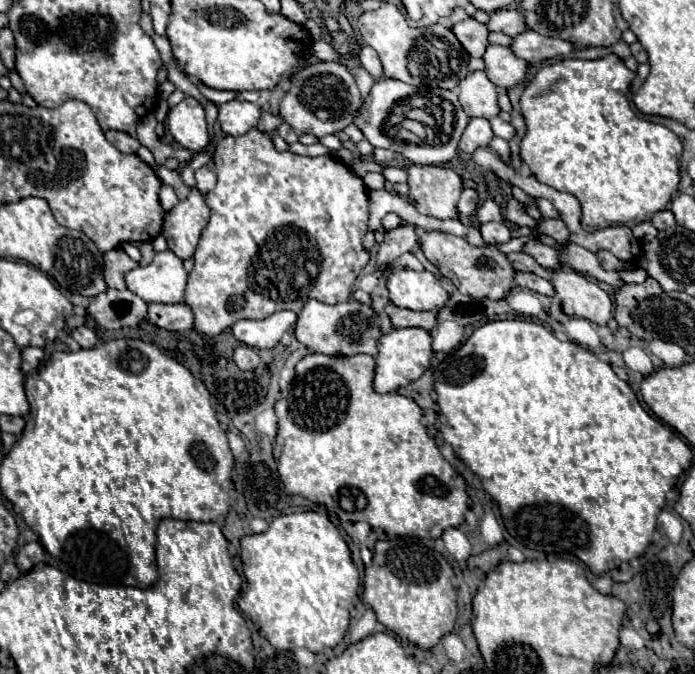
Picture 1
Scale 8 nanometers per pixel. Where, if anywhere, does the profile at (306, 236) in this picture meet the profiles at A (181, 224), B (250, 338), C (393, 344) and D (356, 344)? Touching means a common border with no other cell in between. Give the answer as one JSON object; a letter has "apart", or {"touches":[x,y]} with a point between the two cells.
{"A":{"touches":[205,227]},"B":{"touches":[265,317]},"C":"apart","D":{"touches":[322,303]}}

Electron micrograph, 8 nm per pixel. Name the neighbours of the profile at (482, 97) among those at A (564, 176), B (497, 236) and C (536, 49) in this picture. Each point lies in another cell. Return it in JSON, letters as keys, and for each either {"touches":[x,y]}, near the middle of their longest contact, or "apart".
{"A":"apart","B":"apart","C":"apart"}

